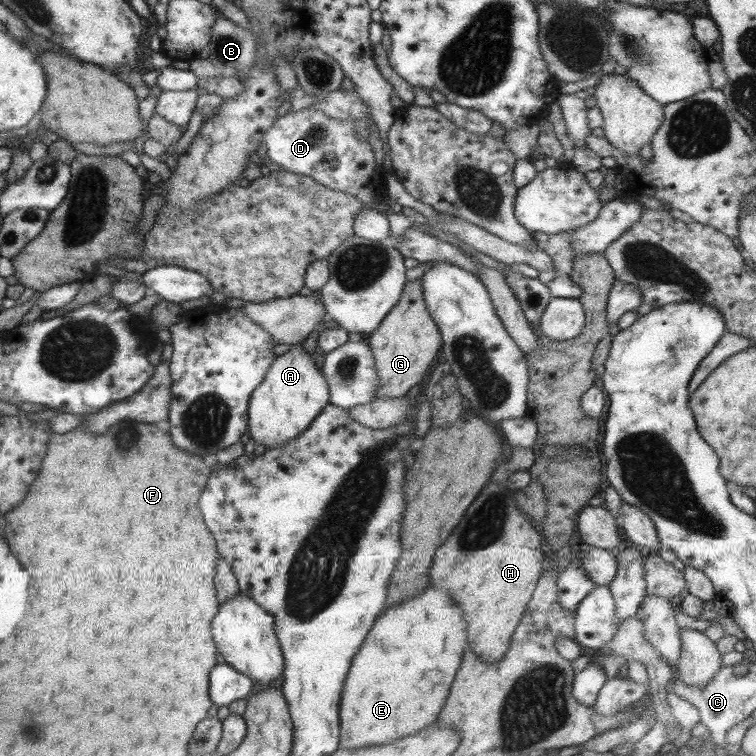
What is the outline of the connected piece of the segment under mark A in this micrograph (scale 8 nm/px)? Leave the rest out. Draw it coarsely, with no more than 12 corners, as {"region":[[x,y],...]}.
{"region":[[302,345],[269,365],[248,401],[247,430],[273,448],[328,403]]}

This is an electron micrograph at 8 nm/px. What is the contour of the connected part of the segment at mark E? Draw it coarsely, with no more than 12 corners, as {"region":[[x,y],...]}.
{"region":[[438,589],[380,612],[353,655],[338,748],[435,722],[465,648]]}

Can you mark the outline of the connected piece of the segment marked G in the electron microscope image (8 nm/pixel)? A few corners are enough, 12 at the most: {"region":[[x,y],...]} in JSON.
{"region":[[421,281],[365,339],[375,398],[406,398],[441,346]]}

